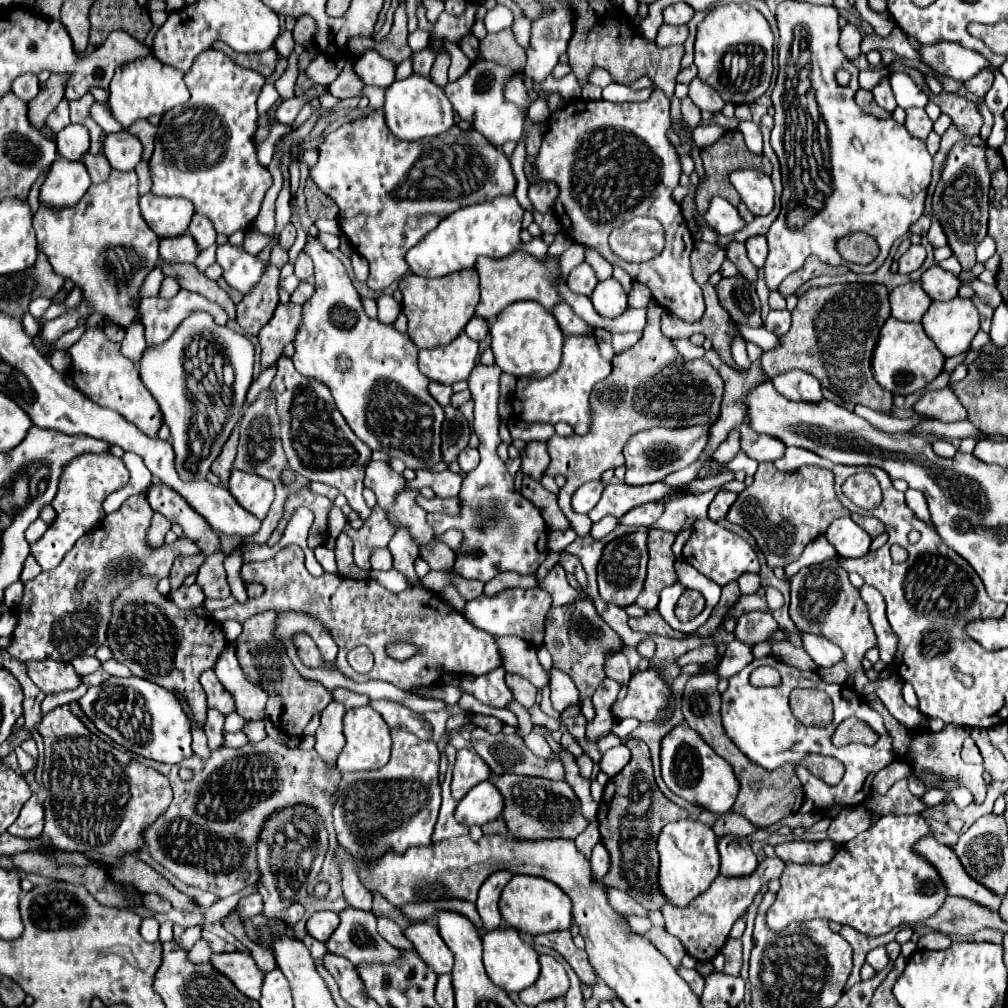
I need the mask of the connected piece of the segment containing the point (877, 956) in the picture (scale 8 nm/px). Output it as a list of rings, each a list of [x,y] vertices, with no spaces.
[[[874,948],[874,950],[868,954],[866,962],[868,962],[868,964],[870,964],[870,966],[876,970],[876,972],[884,970],[884,968],[888,966],[888,962],[890,962],[886,948]]]

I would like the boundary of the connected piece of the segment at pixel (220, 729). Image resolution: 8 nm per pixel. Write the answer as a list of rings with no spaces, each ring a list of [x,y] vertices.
[[[208,710],[208,720],[206,720],[206,728],[204,728],[206,736],[208,736],[208,748],[220,748],[224,744],[224,716],[216,710]]]

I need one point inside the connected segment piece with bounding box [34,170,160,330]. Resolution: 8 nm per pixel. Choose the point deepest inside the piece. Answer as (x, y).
(103, 245)

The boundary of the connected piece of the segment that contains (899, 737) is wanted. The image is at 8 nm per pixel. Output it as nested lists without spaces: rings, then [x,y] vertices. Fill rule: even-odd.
[[[868,702],[870,708],[874,708],[876,712],[880,712],[880,716],[884,718],[884,726],[888,730],[888,734],[892,736],[892,752],[896,758],[906,758],[908,764],[918,772],[922,768],[928,768],[936,774],[940,774],[942,778],[958,778],[960,786],[966,786],[972,794],[974,794],[974,802],[982,802],[987,793],[987,786],[985,784],[983,773],[984,767],[982,765],[972,765],[962,762],[960,758],[960,748],[964,738],[970,734],[968,728],[958,728],[954,724],[946,724],[940,732],[932,732],[932,730],[910,730],[904,724],[900,724],[894,716],[890,716],[890,712],[884,708],[884,704],[872,704]]]

